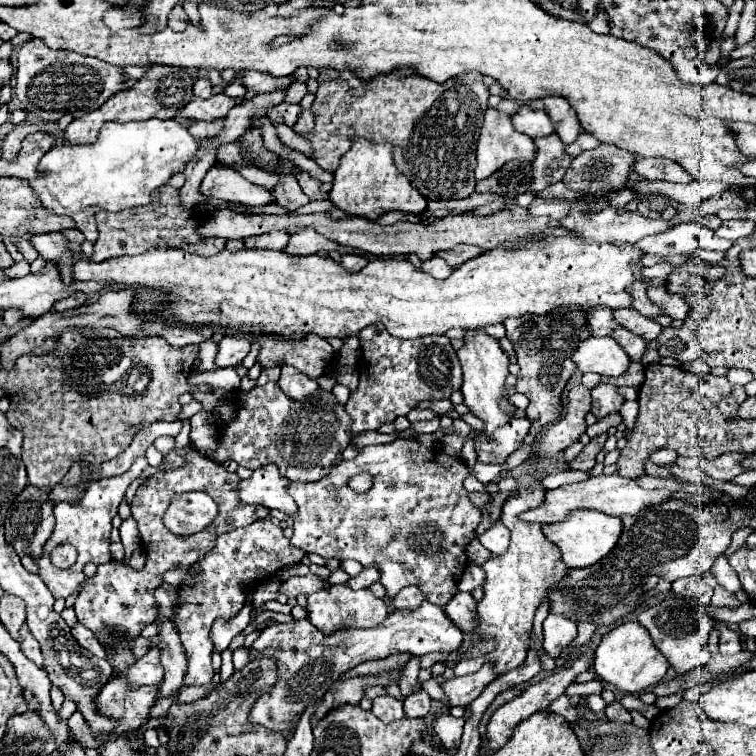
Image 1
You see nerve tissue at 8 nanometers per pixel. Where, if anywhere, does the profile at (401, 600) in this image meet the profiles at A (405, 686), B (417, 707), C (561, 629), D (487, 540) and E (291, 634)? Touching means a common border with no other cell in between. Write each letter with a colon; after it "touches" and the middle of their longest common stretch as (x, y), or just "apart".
A: apart
B: apart
C: apart
D: apart
E: touches (410, 608)

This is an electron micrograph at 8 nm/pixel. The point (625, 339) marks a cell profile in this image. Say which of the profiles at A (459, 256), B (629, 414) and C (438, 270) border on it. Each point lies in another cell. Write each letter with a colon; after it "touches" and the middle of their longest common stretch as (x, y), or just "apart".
A: apart
B: apart
C: apart

